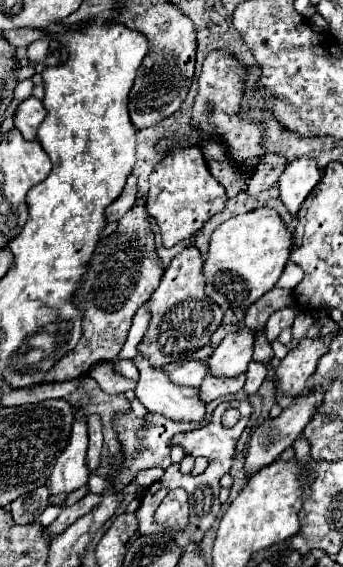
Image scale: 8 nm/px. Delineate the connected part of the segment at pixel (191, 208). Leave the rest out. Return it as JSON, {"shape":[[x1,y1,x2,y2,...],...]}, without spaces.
{"shape":[[201,146,173,150,155,166,149,176,147,212,159,224,165,248,171,248,177,242,195,236,213,214,223,210,225,202,225,188,211,176]]}

